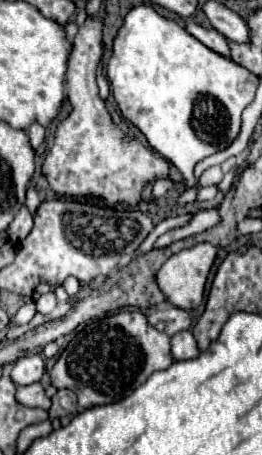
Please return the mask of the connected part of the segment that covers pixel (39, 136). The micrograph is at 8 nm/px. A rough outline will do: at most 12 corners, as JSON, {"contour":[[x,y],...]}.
{"contour":[[38,122],[26,130],[32,148],[44,142],[44,126]]}

